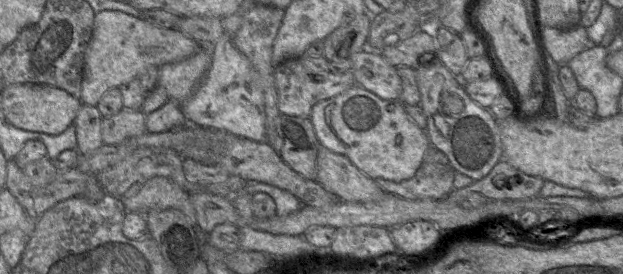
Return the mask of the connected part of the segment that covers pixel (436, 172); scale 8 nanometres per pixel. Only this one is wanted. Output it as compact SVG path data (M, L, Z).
M430 145L415 175L401 182L393 182L383 178L375 182L385 191L404 199L439 200L447 196L454 188L455 169L447 156Z

